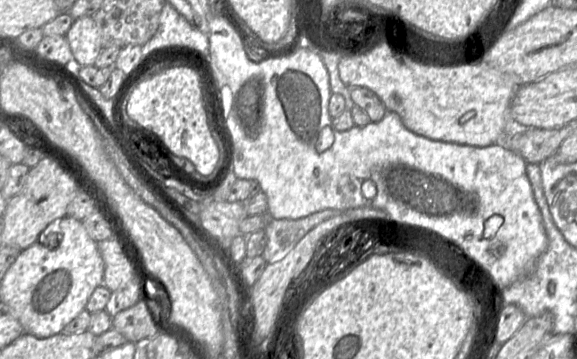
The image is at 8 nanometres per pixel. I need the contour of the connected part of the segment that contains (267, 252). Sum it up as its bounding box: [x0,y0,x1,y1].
[261,209,344,263]

